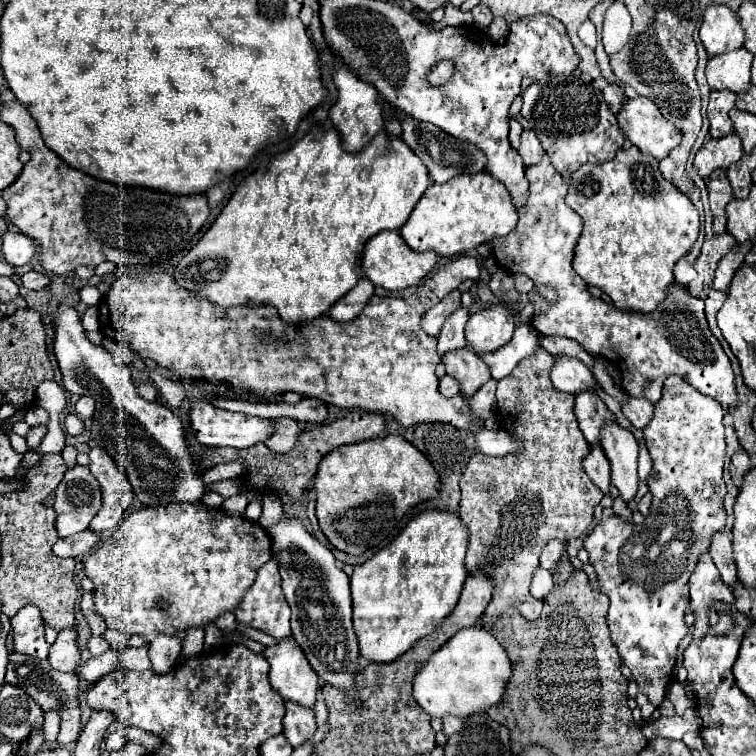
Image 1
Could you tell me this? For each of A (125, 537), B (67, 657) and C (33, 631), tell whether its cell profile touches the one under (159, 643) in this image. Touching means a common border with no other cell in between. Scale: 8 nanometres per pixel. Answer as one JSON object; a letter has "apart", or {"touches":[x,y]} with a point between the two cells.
{"A":{"touches":[159,633]},"B":"apart","C":"apart"}

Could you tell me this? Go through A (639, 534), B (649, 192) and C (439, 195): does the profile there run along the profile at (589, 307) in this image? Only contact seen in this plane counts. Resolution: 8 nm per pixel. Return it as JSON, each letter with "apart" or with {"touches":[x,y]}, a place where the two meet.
{"A":{"touches":[692,387]},"B":{"touches":[578,238]},"C":{"touches":[509,231]}}

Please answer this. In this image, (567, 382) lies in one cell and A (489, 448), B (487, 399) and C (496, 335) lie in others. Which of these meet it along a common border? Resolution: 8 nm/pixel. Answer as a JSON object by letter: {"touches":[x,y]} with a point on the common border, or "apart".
{"A":"apart","B":"apart","C":"apart"}

